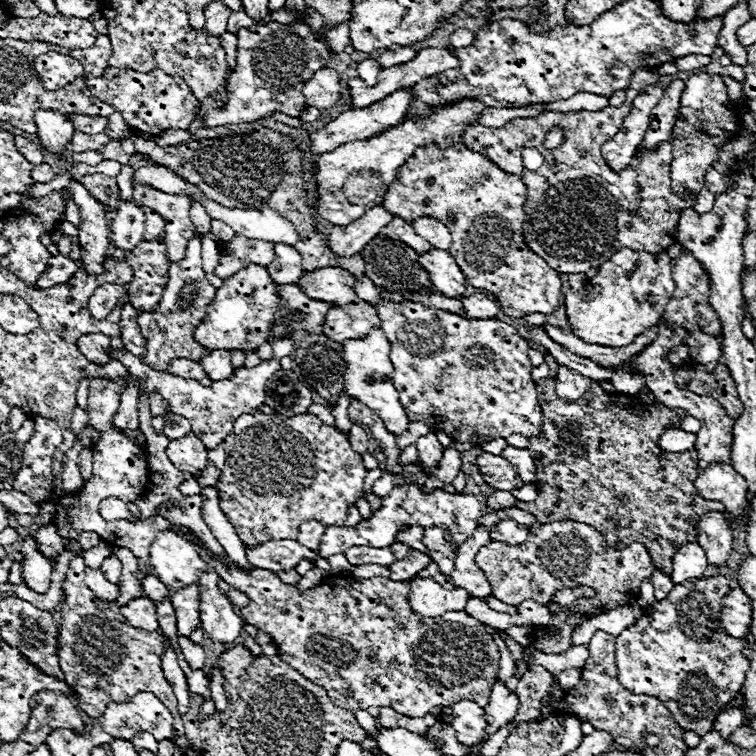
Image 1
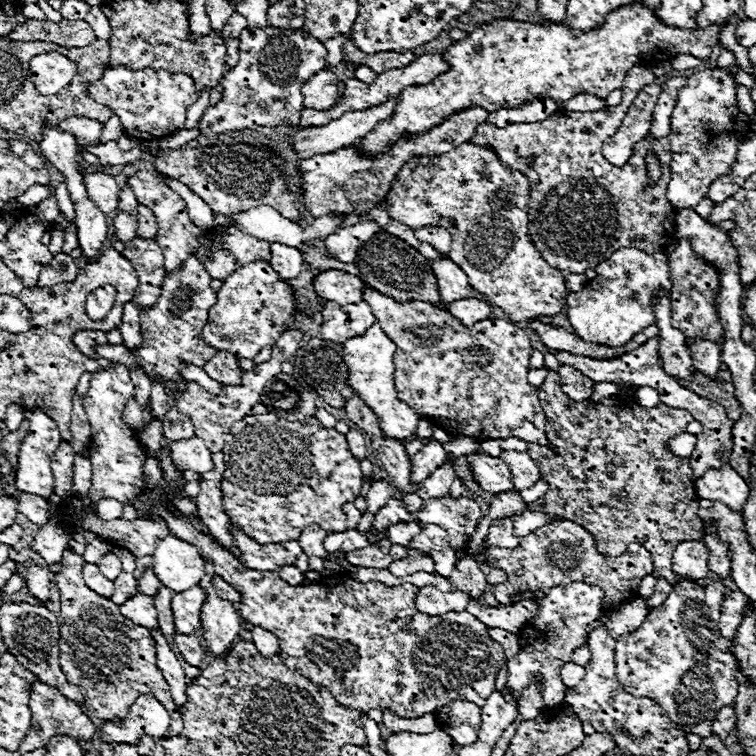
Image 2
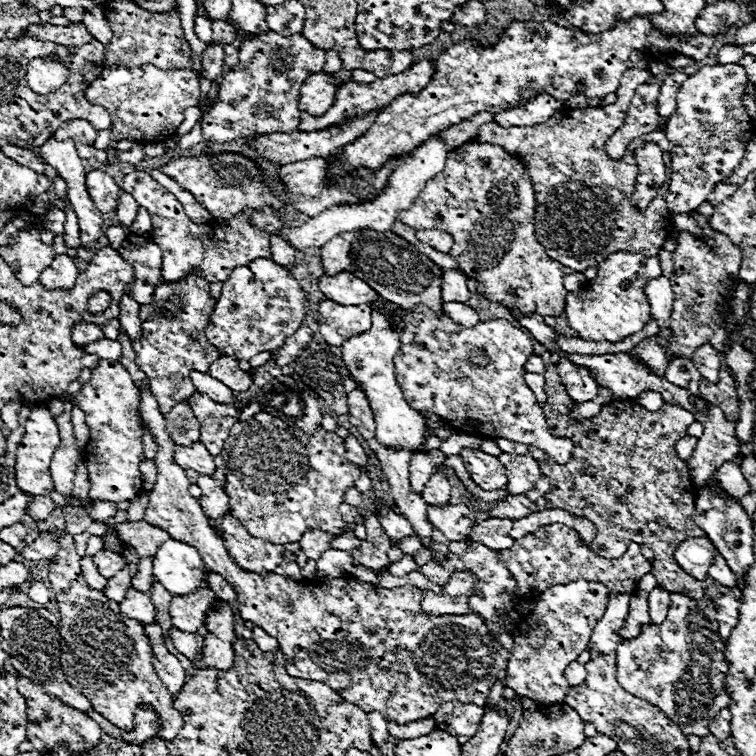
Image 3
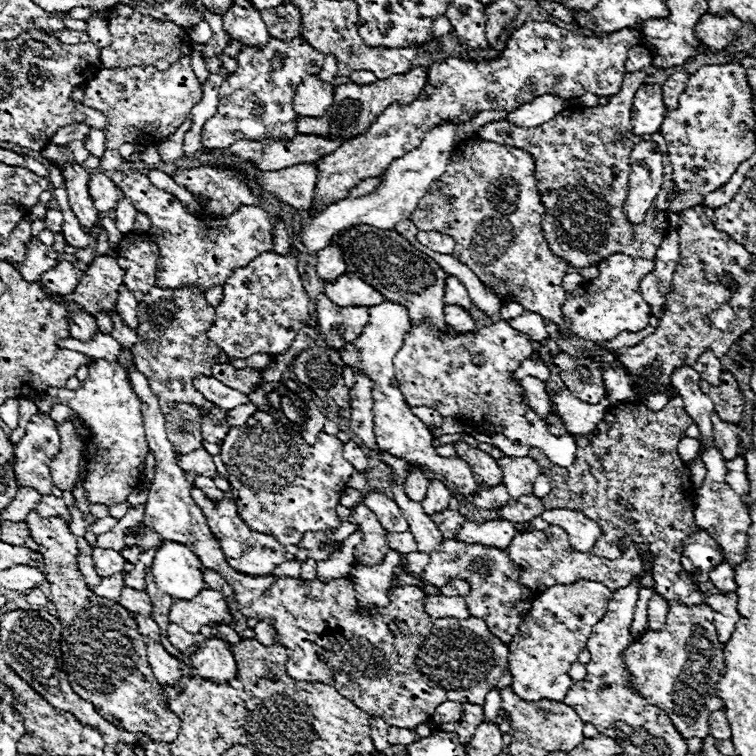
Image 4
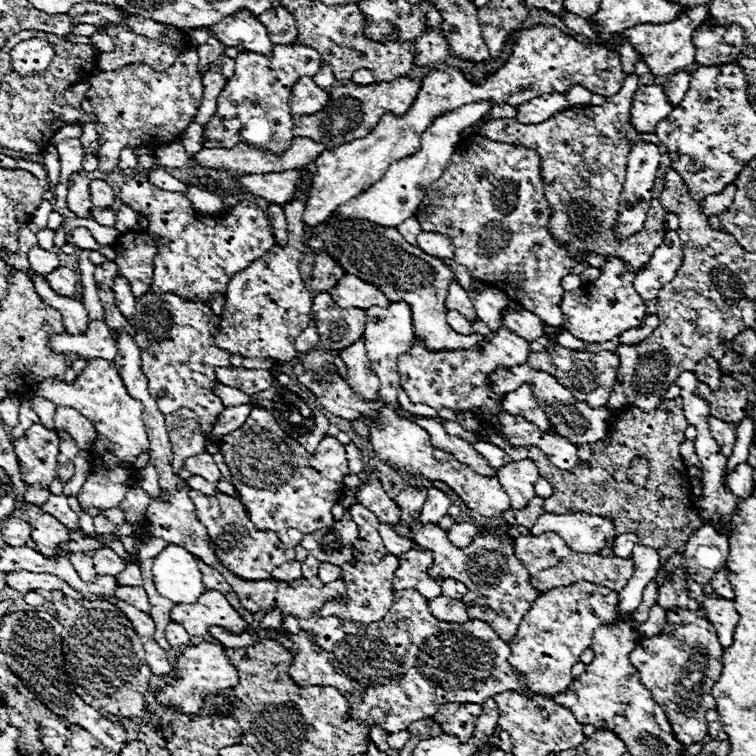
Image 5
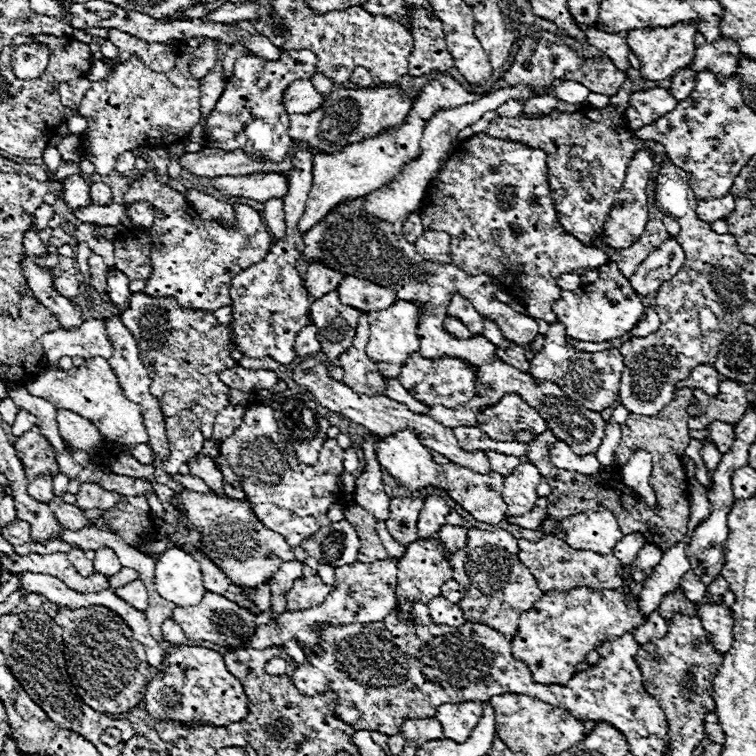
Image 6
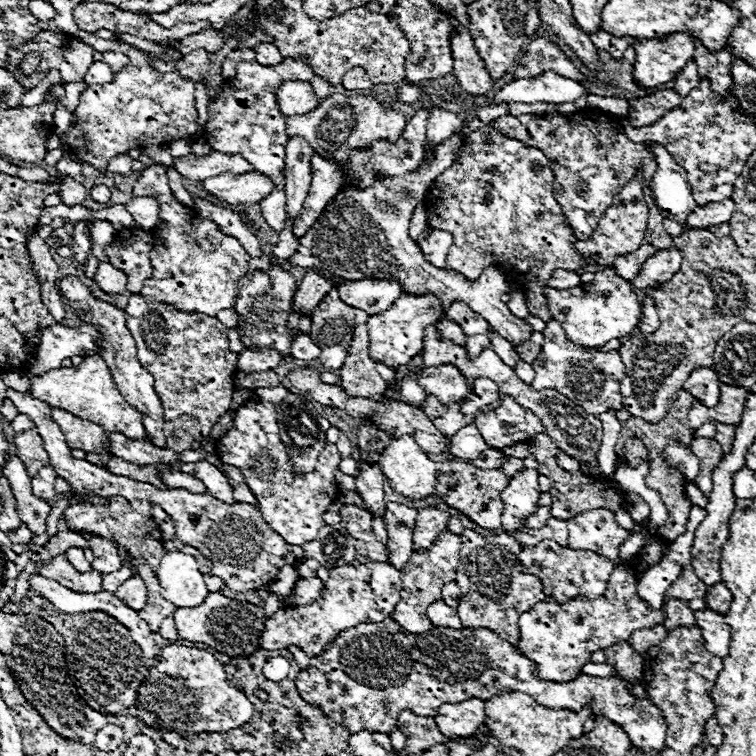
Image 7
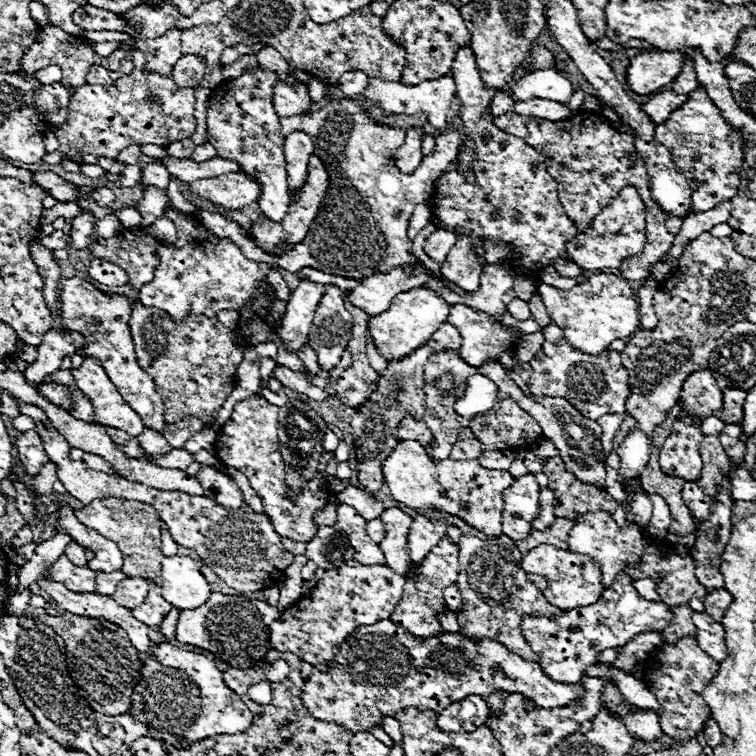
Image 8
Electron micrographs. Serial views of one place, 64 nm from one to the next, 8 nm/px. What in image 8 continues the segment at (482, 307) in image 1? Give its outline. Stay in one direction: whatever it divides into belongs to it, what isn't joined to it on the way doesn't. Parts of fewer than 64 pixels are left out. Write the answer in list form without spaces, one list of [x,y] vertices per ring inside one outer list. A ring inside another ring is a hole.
[[[442,322],[438,332],[432,336],[432,344],[424,344],[422,348],[418,348],[418,352],[412,352],[410,356],[396,360],[396,362],[388,362],[388,368],[384,372],[380,372],[380,388],[378,392],[374,392],[374,396],[370,396],[366,400],[366,404],[362,404],[358,408],[360,416],[354,416],[350,426],[352,426],[352,436],[354,436],[354,444],[356,444],[356,456],[358,460],[358,488],[362,488],[364,492],[368,492],[370,496],[376,496],[376,492],[380,492],[380,488],[384,486],[384,474],[382,474],[382,462],[388,456],[388,450],[394,448],[394,444],[398,444],[398,438],[394,436],[394,440],[388,440],[390,434],[394,434],[394,428],[398,424],[398,420],[406,414],[424,416],[424,408],[426,408],[426,394],[422,390],[424,382],[422,382],[422,372],[424,372],[424,364],[428,360],[428,356],[436,350],[442,348],[452,348],[458,350],[462,344],[462,336],[460,332],[450,324],[450,322]]]

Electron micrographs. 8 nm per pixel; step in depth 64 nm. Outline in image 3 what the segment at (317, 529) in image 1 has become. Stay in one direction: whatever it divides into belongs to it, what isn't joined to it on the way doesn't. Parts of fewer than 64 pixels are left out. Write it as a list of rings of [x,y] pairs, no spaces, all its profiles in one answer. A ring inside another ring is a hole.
[[[310,528],[310,530],[306,530],[304,534],[302,534],[302,538],[300,538],[300,546],[302,546],[302,552],[308,556],[308,558],[312,558],[312,560],[318,560],[320,556],[322,556],[322,552],[326,552],[330,546],[328,546],[328,542],[330,542],[330,534],[328,532],[322,532],[322,530],[314,530],[314,528]]]

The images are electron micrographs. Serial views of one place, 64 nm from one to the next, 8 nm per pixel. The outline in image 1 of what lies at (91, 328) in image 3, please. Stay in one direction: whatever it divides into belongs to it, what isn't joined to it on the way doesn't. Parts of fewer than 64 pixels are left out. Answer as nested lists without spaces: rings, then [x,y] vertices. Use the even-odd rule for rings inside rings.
[[[86,334],[78,340],[78,348],[92,364],[108,364],[112,360],[108,356],[108,350],[110,350],[110,338],[108,336]]]

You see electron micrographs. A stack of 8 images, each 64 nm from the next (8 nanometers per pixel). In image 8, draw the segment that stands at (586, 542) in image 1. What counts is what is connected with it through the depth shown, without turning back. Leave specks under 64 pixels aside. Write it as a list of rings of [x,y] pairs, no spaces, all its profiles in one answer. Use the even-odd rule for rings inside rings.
[[[540,544],[540,546],[532,548],[530,552],[522,554],[522,568],[528,574],[538,574],[546,580],[548,588],[544,590],[544,596],[550,604],[554,604],[558,608],[594,604],[600,598],[600,594],[604,592],[600,566],[586,554],[576,554],[576,552],[568,552],[568,550],[558,550],[556,546],[550,546],[550,544]]]

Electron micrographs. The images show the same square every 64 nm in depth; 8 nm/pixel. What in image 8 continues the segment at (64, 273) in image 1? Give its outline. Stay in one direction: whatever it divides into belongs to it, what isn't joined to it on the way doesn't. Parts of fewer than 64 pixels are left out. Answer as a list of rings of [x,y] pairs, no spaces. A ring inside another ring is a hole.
[[[66,278],[60,280],[60,310],[62,329],[65,332],[76,330],[82,332],[88,338],[88,346],[82,350],[82,356],[98,356],[102,360],[102,366],[106,372],[110,372],[110,380],[114,380],[118,392],[122,392],[122,398],[142,416],[146,428],[152,428],[154,432],[162,434],[164,430],[164,404],[154,388],[154,380],[150,374],[146,374],[136,360],[134,354],[134,342],[128,328],[130,320],[130,308],[132,300],[124,296],[108,296],[100,290],[96,290],[90,282],[84,282],[80,278]]]

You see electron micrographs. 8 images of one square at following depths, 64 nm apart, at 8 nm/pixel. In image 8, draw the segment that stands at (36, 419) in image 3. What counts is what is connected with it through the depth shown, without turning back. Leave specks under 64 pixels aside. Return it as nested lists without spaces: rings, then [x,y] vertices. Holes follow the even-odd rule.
[[[28,430],[28,432],[20,432],[14,438],[14,446],[18,452],[18,460],[22,464],[22,468],[26,470],[26,474],[36,476],[38,470],[48,462],[48,456],[42,448],[42,440],[36,434],[36,430]]]

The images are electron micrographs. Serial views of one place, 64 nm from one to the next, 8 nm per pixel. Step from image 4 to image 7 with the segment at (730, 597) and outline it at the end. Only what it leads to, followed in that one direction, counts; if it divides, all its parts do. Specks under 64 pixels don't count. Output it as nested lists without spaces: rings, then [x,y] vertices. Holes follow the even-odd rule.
[[[704,608],[694,612],[696,624],[702,628],[704,646],[710,654],[724,658],[730,650],[730,626],[724,622],[724,614]]]

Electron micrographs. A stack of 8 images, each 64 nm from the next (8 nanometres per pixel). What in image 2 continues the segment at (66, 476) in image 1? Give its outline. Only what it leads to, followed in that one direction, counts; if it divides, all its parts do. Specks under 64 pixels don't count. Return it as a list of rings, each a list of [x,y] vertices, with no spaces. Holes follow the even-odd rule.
[[[74,392],[73,409],[72,409],[72,436],[74,436],[74,452],[82,452],[86,450],[88,442],[90,442],[90,424],[86,418],[86,412],[82,408],[82,402],[78,394]]]

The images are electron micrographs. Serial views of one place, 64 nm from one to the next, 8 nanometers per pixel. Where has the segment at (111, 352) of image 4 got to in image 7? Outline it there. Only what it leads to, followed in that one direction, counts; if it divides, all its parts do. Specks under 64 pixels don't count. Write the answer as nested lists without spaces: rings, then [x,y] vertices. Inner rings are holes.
[[[54,324],[42,332],[42,342],[38,346],[36,358],[28,368],[28,376],[40,376],[42,372],[60,368],[64,358],[72,356],[100,356],[102,334],[94,324],[82,324],[76,328],[66,328]]]

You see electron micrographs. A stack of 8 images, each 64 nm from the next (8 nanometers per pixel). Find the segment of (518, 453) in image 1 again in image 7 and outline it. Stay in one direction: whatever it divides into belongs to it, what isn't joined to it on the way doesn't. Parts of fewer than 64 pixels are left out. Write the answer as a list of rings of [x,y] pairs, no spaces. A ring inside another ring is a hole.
[[[524,468],[516,476],[512,476],[508,486],[502,490],[502,524],[506,532],[524,528],[522,520],[538,508],[538,476],[540,474],[534,468]]]

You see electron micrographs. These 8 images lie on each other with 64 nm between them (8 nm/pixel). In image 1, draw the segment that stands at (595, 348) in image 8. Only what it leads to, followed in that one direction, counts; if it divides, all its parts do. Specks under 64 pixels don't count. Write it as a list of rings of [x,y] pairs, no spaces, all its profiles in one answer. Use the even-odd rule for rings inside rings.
[[[620,248],[606,264],[598,266],[598,274],[588,278],[580,290],[568,288],[564,294],[566,320],[572,334],[590,344],[622,348],[648,328],[656,326],[664,316],[664,308],[674,292],[674,278],[668,254],[646,254]]]

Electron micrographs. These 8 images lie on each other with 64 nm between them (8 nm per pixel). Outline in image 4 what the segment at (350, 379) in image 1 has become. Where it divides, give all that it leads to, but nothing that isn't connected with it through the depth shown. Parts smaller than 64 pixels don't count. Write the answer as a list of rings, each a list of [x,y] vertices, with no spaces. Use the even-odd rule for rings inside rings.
[[[384,302],[384,304],[376,304],[370,308],[370,324],[364,328],[364,332],[350,344],[346,344],[340,354],[342,360],[354,368],[356,372],[366,374],[372,380],[372,398],[374,398],[374,436],[376,436],[376,444],[390,452],[392,456],[402,456],[408,462],[416,462],[422,464],[424,468],[432,470],[434,474],[442,474],[448,482],[454,482],[458,486],[458,492],[464,494],[472,504],[476,504],[478,508],[500,508],[504,506],[510,496],[506,492],[506,488],[500,484],[498,488],[482,488],[474,476],[470,466],[462,460],[462,458],[440,458],[436,454],[436,450],[432,448],[432,434],[428,430],[428,426],[412,414],[412,410],[408,408],[408,404],[404,402],[404,396],[400,392],[400,386],[396,382],[396,374],[394,374],[394,364],[392,358],[396,356],[396,352],[402,348],[404,344],[404,334],[410,330],[410,318],[404,306],[394,304],[394,302]]]

